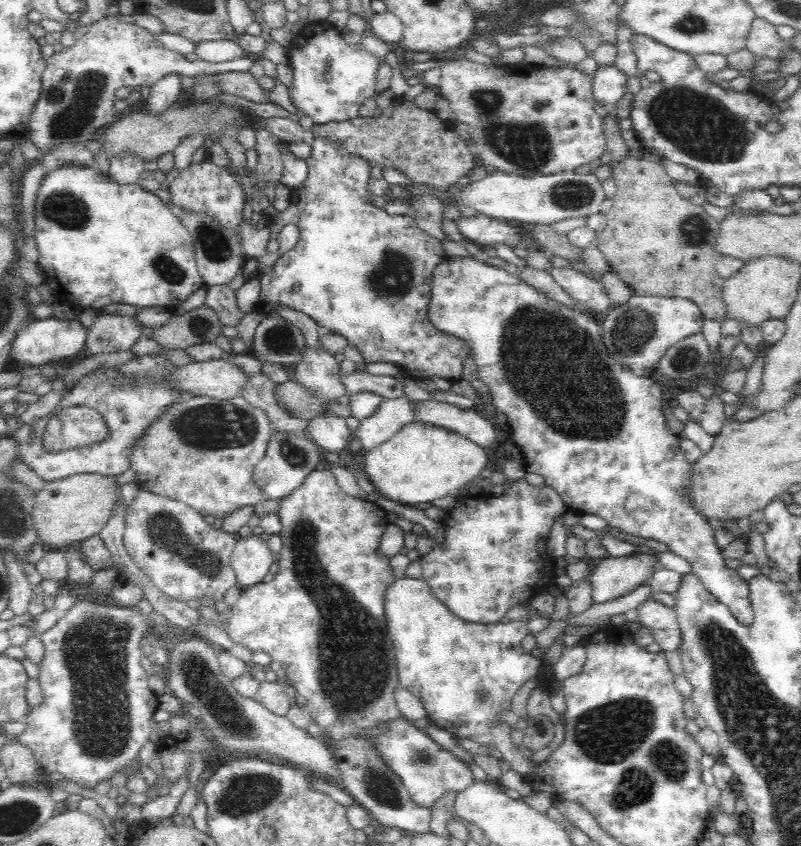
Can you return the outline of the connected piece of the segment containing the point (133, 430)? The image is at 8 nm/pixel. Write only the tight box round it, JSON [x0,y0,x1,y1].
[12,374,190,482]

